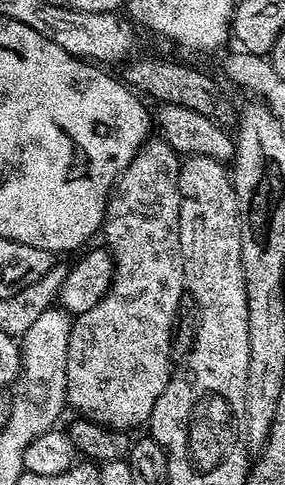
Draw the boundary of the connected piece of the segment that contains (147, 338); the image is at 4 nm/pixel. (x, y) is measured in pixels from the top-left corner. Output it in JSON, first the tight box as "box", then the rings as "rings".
{"box":[65,139,186,431],"rings":[[[165,139],[154,140],[147,140],[138,150],[110,190],[100,233],[106,236],[105,248],[114,258],[114,278],[104,299],[100,299],[92,311],[84,311],[73,318],[65,369],[69,408],[79,409],[83,418],[125,431],[133,431],[137,425],[145,426],[149,422],[156,399],[160,399],[164,387],[168,387],[172,376],[172,338],[176,332],[174,316],[186,289],[180,247],[180,157]]]}

